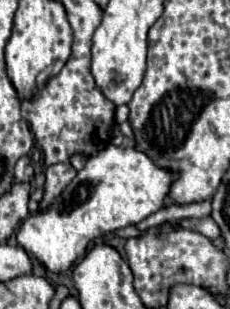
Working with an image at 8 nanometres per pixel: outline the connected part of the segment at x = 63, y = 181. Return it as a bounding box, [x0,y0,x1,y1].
[40,163,76,209]

